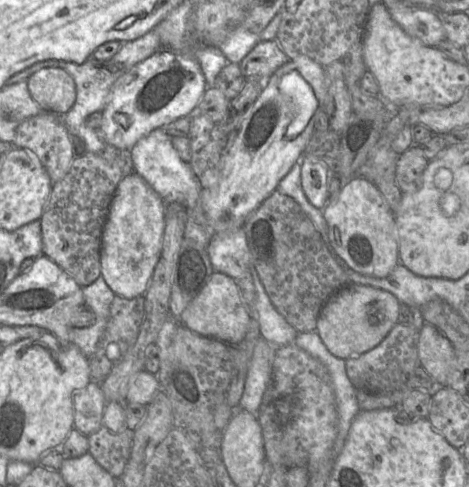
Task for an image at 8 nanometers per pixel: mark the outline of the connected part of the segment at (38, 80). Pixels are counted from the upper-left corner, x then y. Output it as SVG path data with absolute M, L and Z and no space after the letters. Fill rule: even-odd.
M43 68L27 80L31 97L44 109L55 114L68 112L76 101L76 85L62 68Z

